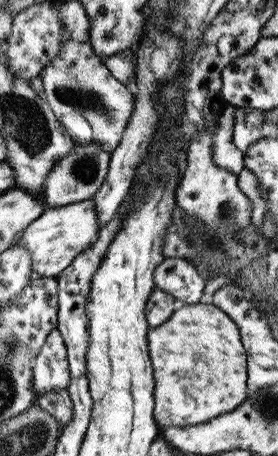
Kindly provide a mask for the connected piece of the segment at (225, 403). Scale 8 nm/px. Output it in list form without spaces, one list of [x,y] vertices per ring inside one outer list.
[[[213,303],[178,304],[165,324],[149,327],[146,335],[155,370],[154,418],[161,428],[209,423],[247,400],[247,356],[239,328]]]

